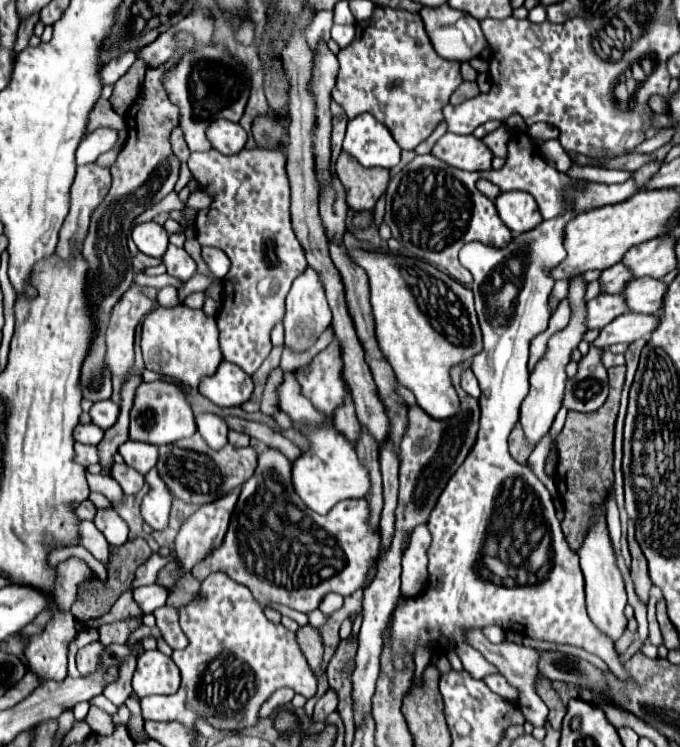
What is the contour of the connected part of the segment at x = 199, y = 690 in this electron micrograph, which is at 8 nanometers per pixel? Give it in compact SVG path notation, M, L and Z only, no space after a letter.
M223 571L211 573L201 583L199 597L179 609L179 619L189 639L183 651L171 655L181 671L181 687L175 695L143 697L143 719L179 721L195 731L195 721L201 717L221 731L245 731L259 723L261 705L277 689L289 687L305 699L317 693L317 679L295 641L295 633L267 621L251 591Z

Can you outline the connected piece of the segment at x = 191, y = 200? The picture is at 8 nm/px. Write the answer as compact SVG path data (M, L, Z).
M196 190L189 195L186 206L196 210L201 210L208 209L210 204L211 197L205 195L205 193L203 193L201 190Z

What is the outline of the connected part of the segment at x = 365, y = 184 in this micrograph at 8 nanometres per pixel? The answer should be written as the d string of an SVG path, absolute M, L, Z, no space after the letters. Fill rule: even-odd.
M341 153L335 163L335 173L347 191L347 205L355 211L371 211L387 189L389 171L383 167L365 169L347 153Z

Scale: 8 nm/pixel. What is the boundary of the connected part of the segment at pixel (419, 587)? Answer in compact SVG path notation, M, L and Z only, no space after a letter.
M419 525L409 541L409 547L403 553L403 573L401 573L401 593L405 597L415 597L423 591L427 583L427 547L431 535L427 525Z

